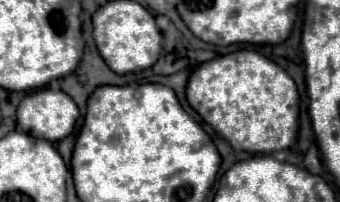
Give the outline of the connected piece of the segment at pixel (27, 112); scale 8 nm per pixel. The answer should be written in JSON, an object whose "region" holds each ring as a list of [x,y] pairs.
{"region":[[[44,89],[20,101],[18,127],[28,135],[56,143],[72,133],[78,115],[76,103],[64,91]]]}

